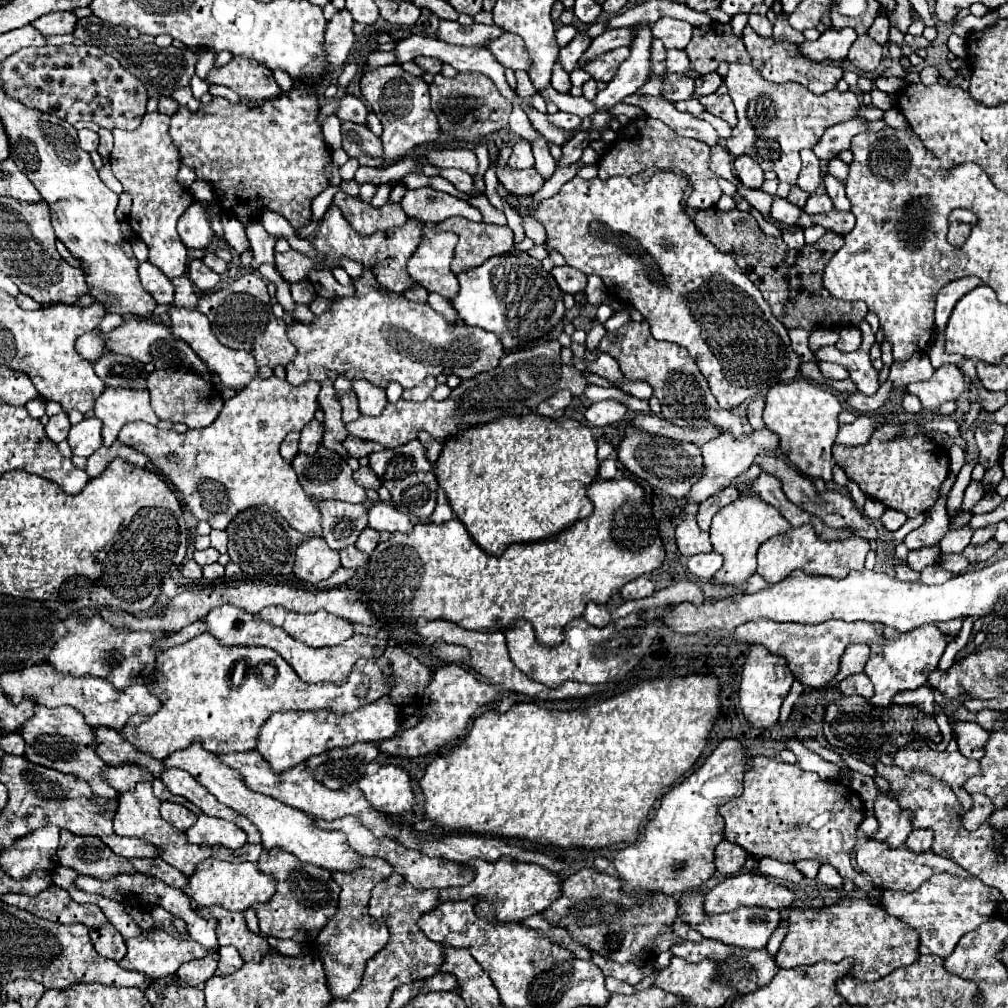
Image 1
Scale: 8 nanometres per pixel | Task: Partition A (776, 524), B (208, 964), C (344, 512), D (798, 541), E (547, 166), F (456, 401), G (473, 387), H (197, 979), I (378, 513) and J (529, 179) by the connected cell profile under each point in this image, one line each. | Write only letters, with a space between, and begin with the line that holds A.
A
B H
C
D
E
F G
I
J

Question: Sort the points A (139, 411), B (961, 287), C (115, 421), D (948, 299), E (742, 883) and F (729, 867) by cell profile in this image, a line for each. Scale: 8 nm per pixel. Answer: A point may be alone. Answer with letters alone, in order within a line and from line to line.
A C
B D
E
F

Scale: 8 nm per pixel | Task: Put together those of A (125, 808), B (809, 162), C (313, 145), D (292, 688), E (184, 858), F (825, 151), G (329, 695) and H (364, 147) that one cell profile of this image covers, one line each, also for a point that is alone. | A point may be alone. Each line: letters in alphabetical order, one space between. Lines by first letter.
A E
B
C
D G
F
H

